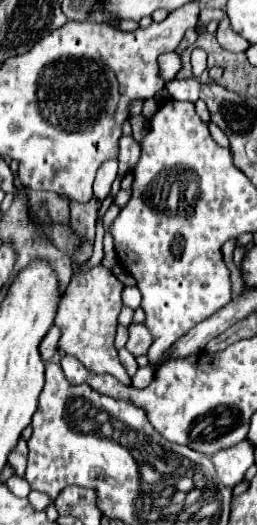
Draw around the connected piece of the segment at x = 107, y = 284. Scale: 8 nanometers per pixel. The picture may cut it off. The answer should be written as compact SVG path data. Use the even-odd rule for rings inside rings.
M104 265L92 267L90 271L72 277L56 313L54 325L62 331L60 349L68 355L78 357L90 371L94 373L110 373L124 385L130 385L130 377L118 359L118 351L114 347L114 335L118 327L118 313L122 309L122 293L124 285L112 275Z

